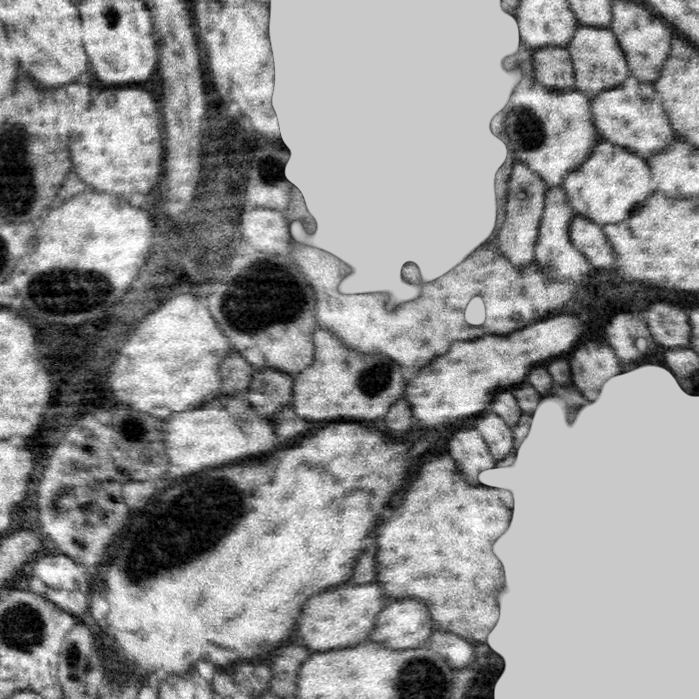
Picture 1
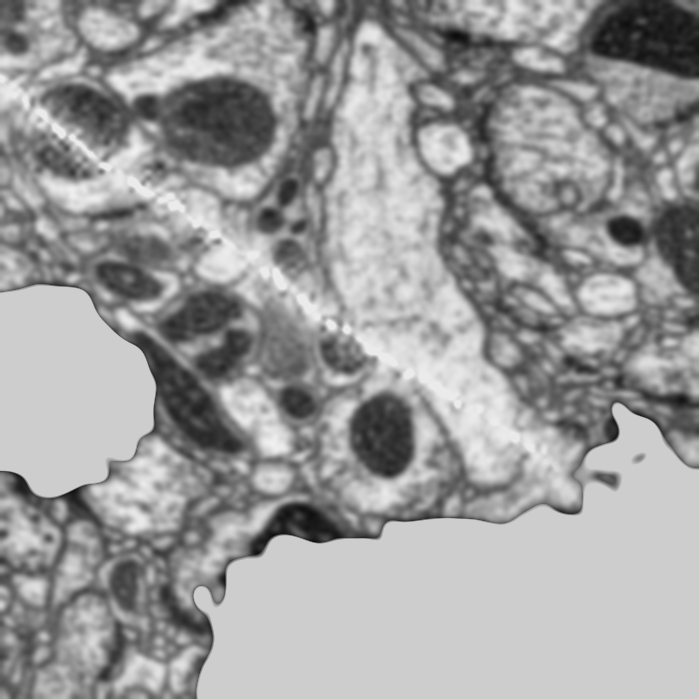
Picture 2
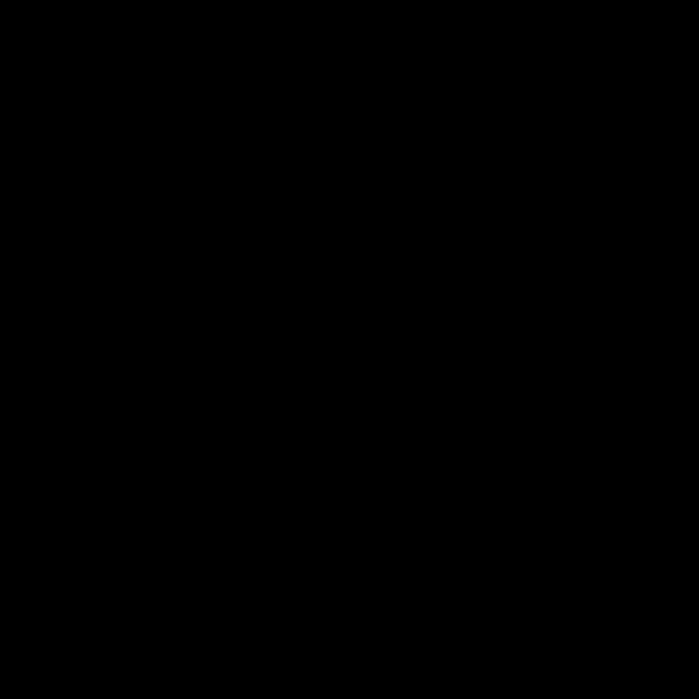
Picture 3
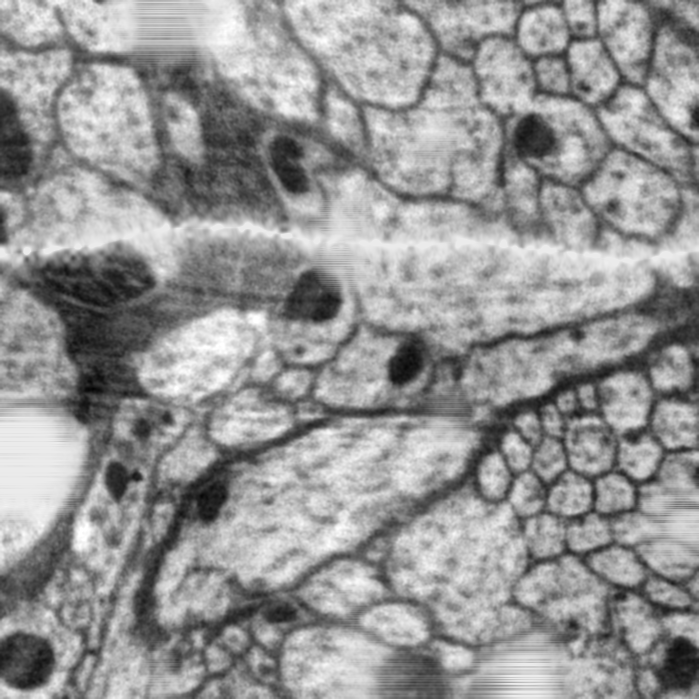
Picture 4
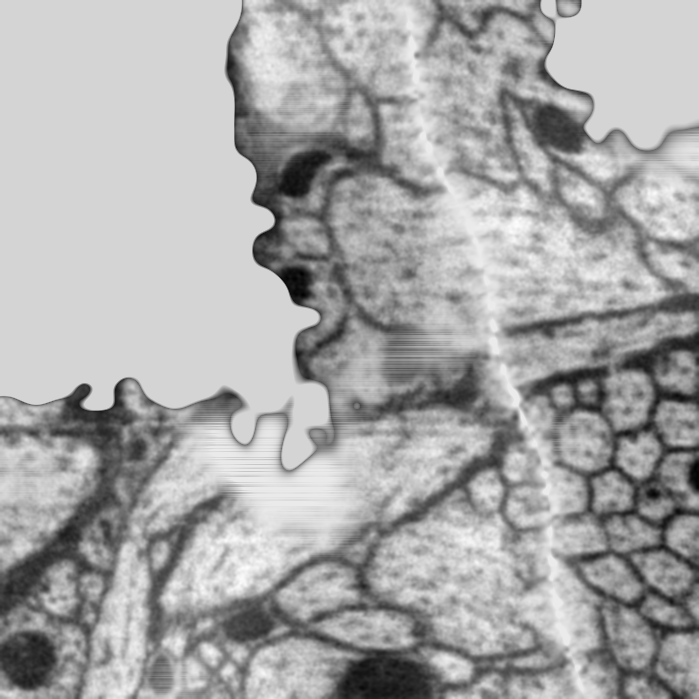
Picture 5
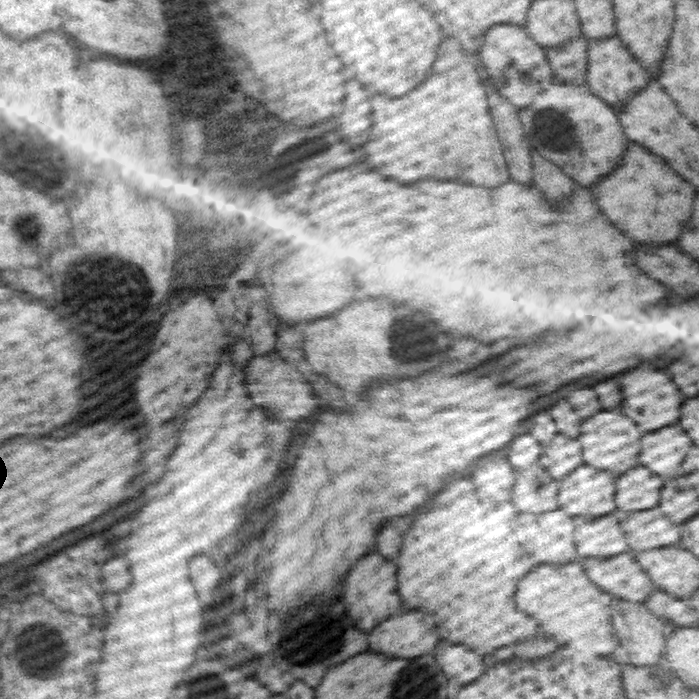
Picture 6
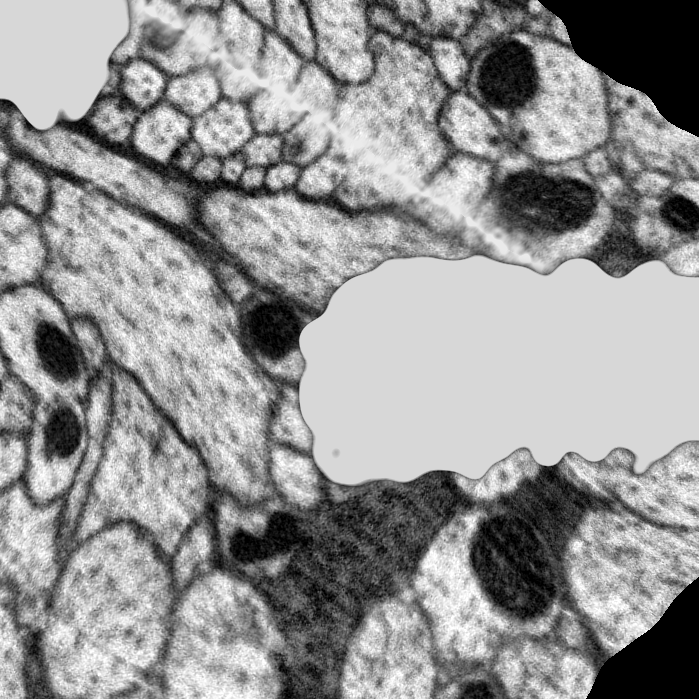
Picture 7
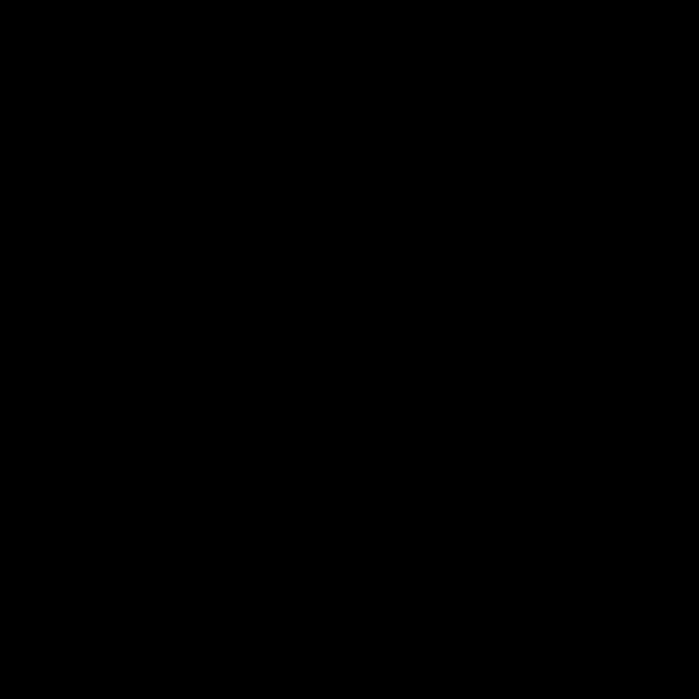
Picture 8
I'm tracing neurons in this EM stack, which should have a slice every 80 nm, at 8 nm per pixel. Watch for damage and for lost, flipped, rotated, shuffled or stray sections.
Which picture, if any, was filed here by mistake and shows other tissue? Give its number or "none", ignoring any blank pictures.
2

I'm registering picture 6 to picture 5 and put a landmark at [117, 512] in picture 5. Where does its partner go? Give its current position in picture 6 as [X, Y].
[138, 508]

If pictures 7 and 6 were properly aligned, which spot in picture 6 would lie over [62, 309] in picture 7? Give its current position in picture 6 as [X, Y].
[578, 176]

